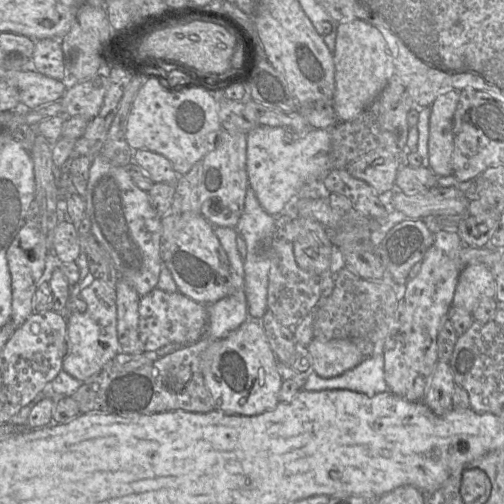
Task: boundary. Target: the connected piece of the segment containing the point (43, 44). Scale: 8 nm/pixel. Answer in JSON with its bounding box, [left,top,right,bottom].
[22,38,66,80]

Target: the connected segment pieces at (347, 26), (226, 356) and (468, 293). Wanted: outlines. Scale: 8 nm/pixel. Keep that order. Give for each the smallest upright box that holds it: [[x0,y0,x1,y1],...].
[[332,20,394,122],[201,318,284,416],[453,263,496,313]]

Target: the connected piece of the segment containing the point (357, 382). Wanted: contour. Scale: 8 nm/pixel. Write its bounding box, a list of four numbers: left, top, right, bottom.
[303,355,390,397]

